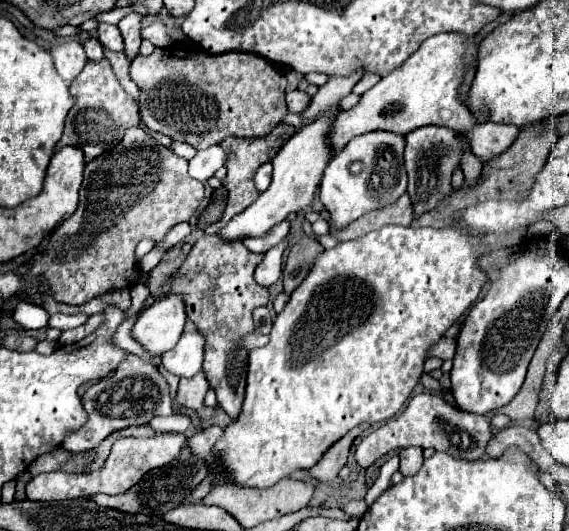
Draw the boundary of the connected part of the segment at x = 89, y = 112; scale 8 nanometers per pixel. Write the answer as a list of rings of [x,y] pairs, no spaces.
[[[107,60],[87,62],[83,72],[69,86],[71,96],[75,98],[75,106],[69,110],[65,132],[57,142],[57,150],[63,146],[77,146],[85,152],[85,162],[97,158],[107,152],[115,144],[121,142],[123,134],[131,126],[139,126],[139,108],[137,102],[121,88]]]

